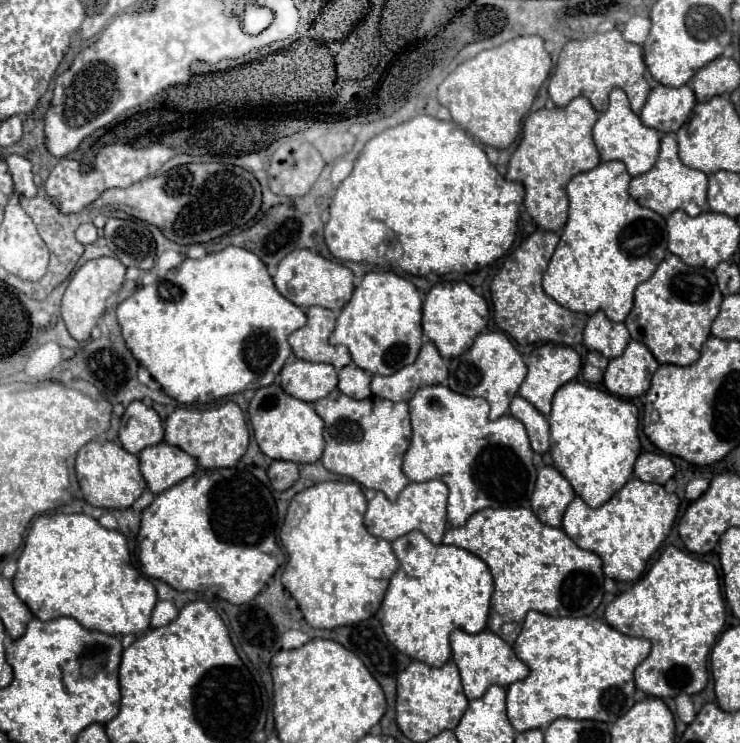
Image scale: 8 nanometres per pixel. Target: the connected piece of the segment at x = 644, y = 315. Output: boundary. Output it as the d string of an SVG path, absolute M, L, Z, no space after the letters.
M669 254L655 274L641 282L635 290L635 304L625 320L633 340L643 342L659 364L691 366L699 360L701 346L709 338L713 320L717 318L723 294L717 288L715 274L707 268L691 268L677 256Z

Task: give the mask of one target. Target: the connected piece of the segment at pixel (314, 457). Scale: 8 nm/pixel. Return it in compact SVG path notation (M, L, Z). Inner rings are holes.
M271 384L259 388L249 404L249 420L255 430L255 440L261 452L273 460L289 460L295 464L313 464L321 458L323 442L323 420L315 412L313 404L287 396L281 386Z

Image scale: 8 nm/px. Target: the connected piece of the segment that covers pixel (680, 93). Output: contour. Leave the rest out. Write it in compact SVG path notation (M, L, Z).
M657 86L655 90L651 90L639 118L645 126L661 134L669 134L677 132L681 124L685 124L693 106L695 106L695 94L689 86L679 88Z

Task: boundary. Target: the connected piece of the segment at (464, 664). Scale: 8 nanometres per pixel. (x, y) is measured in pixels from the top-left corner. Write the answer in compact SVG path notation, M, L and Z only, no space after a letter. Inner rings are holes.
M453 630L449 640L451 640L451 650L453 650L453 662L457 664L457 668L461 672L463 690L469 700L481 698L485 694L485 690L493 684L505 688L505 686L529 676L529 668L515 656L513 648L489 630L483 630L479 634L467 634L463 630Z

